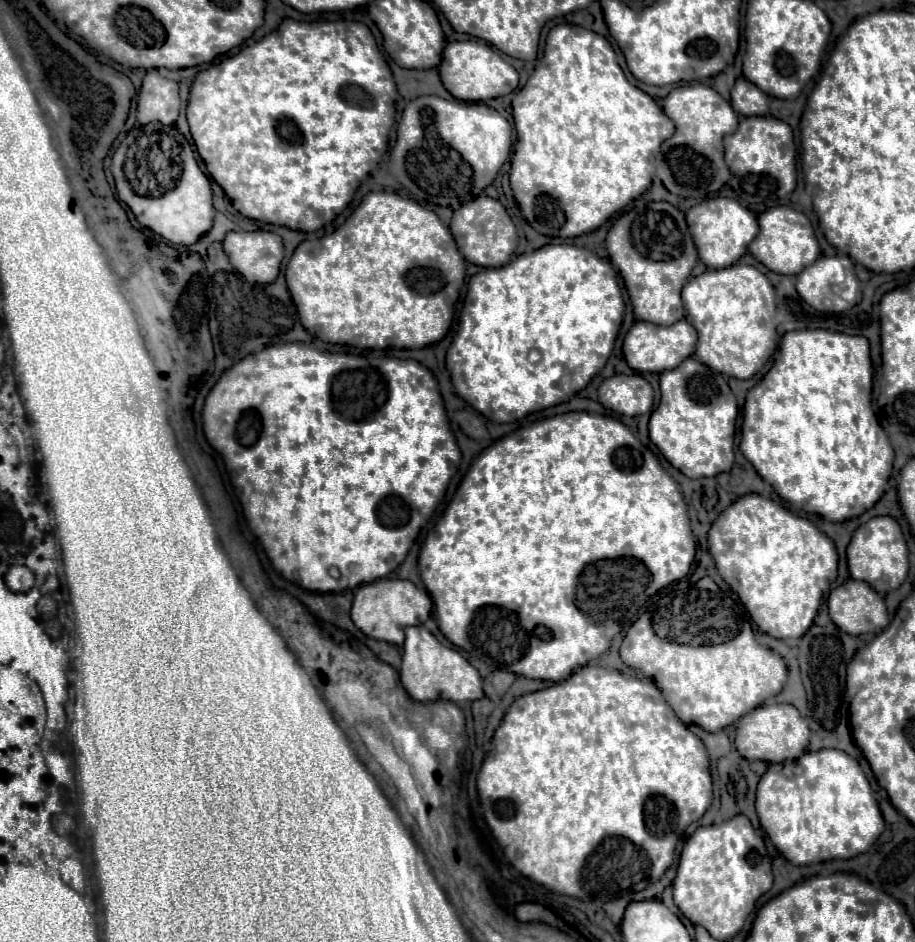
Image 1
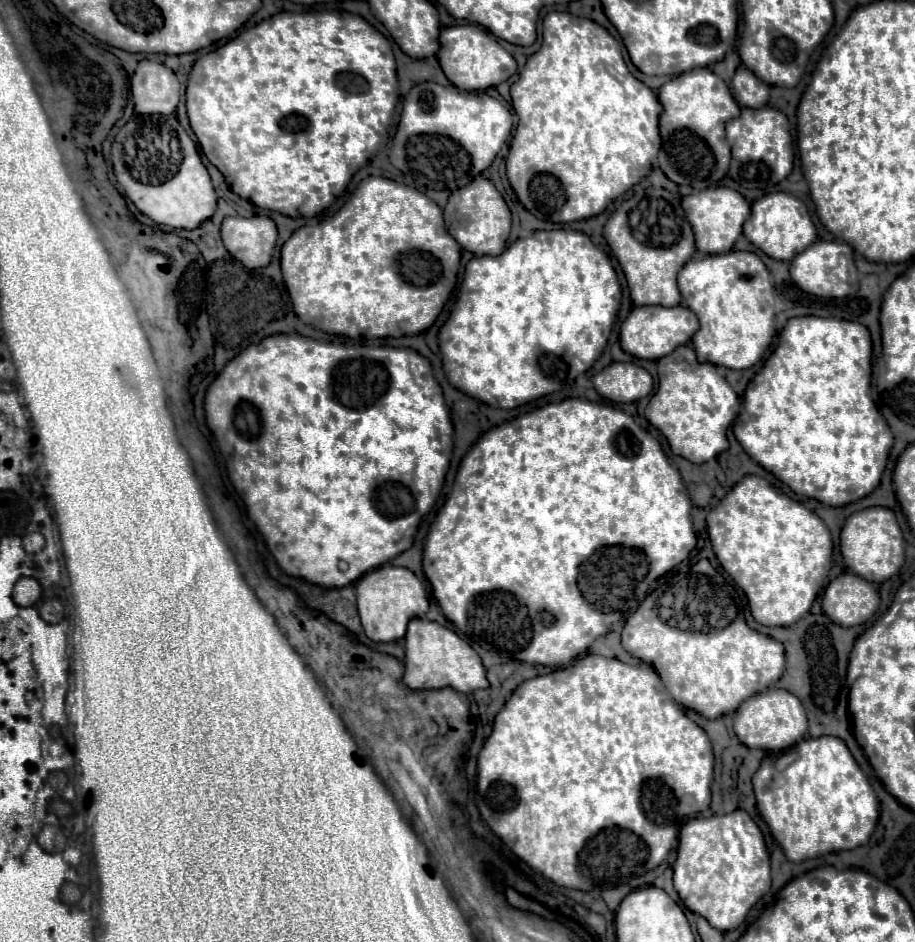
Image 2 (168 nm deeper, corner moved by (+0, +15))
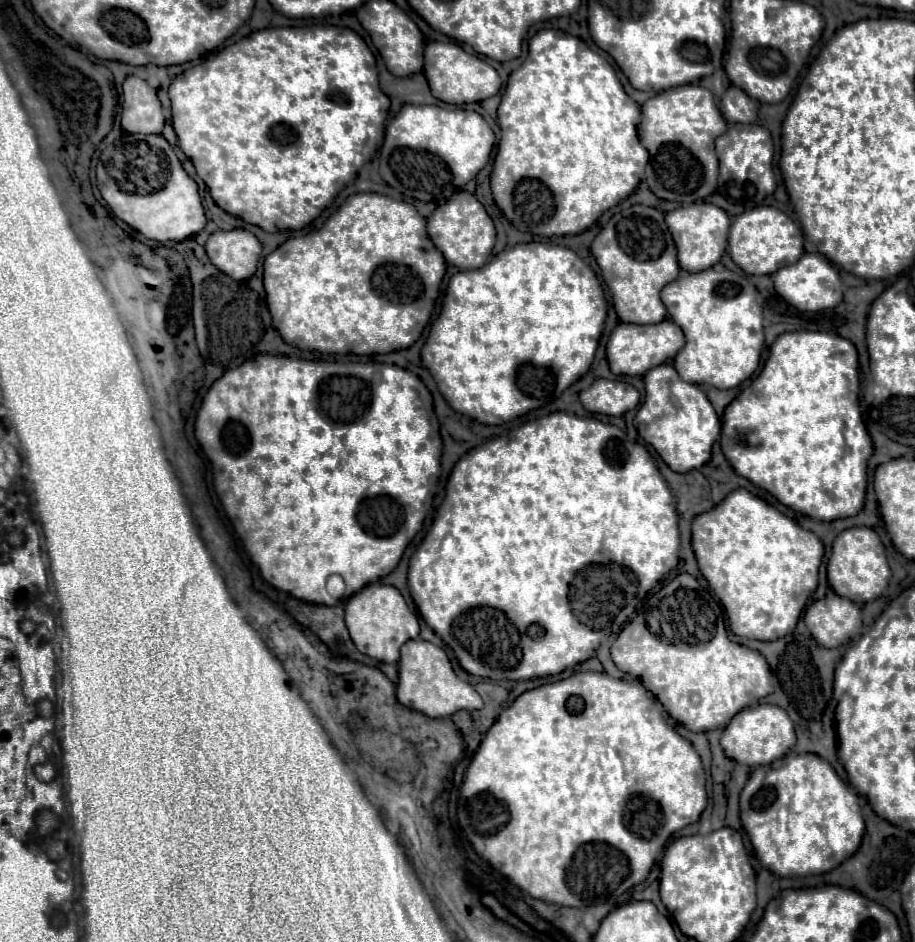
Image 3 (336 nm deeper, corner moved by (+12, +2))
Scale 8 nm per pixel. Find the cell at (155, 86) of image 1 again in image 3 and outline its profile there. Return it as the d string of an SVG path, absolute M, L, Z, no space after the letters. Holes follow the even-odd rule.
M129 76L123 82L123 130L129 134L161 134L163 124L163 106L157 92L145 80Z

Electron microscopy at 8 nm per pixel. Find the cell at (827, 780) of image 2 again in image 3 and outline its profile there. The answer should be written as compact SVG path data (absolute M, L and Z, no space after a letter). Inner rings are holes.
M787 754L775 764L755 768L741 790L739 804L741 824L751 838L755 856L777 876L809 876L829 872L855 854L865 833L857 792L849 788L837 776L833 766L817 754Z

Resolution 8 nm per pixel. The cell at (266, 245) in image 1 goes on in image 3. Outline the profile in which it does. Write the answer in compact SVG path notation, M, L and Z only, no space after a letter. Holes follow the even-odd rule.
M219 230L209 236L205 250L215 268L235 280L247 280L257 270L261 242L249 230Z

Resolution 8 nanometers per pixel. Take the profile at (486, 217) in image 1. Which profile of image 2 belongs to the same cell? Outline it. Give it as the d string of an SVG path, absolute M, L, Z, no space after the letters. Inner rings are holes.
M475 177L475 181L471 181L463 189L453 191L453 195L449 197L449 203L443 211L443 217L445 217L445 225L447 225L449 233L455 237L455 241L463 249L467 249L475 255L503 253L509 231L511 231L511 211L509 211L505 199L501 197L501 193L495 189L495 185L489 179Z

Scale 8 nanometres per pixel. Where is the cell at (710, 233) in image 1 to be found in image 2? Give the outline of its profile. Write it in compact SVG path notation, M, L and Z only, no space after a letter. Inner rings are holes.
M711 187L699 193L691 193L683 197L683 209L687 213L687 221L693 227L697 249L703 253L727 253L733 249L737 237L743 231L743 223L751 217L751 203L729 187Z

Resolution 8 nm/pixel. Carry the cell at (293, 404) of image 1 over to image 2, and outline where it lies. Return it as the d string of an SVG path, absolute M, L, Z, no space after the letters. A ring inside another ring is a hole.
M291 333L291 335L271 335L271 337L265 337L265 339L263 339L261 343L257 343L257 345L249 345L245 351L241 351L235 359L231 359L231 361L225 365L225 369L223 369L223 371L215 377L215 381L209 385L209 391L205 393L205 403L203 403L203 405L205 405L206 422L217 444L225 444L220 446L222 448L219 449L224 460L220 460L219 462L225 463L226 468L224 469L226 469L229 476L229 479L226 480L231 483L235 490L235 496L240 506L243 507L243 501L245 501L247 513L249 513L249 517L253 519L253 523L259 527L259 531L263 533L265 543L267 543L269 551L273 553L275 561L279 563L279 567L281 567L285 573L289 573L289 575L293 575L293 577L303 577L303 579L307 579L309 583L317 583L317 585L323 585L323 587L345 587L345 585L351 585L351 583L355 583L361 575L365 575L367 571L381 567L383 563L387 563L389 559L397 557L399 553L403 553L405 549L411 547L411 541L413 541L413 535L415 535L415 531L417 531L417 525L419 525L421 517L433 507L433 503L435 503L435 499L437 499L437 495L439 495L439 491L441 491L441 485L443 485L443 481L445 481L445 473L447 473L447 469L449 469L449 459L451 459L451 455L453 455L453 425L451 425L451 419L449 419L449 411L447 411L447 407L445 407L445 399L443 399L443 393L441 393L441 387L439 387L439 383L437 383L435 377L433 377L431 363L429 363L423 355L419 355L417 351L407 349L407 347L387 347L387 345L373 347L373 345L323 343L323 341L315 341L315 339L311 339L311 337L303 337L303 335L297 335L297 333ZM339 561L347 561L347 563L349 563L349 569L347 569L347 571L341 571L341 569L339 569Z

